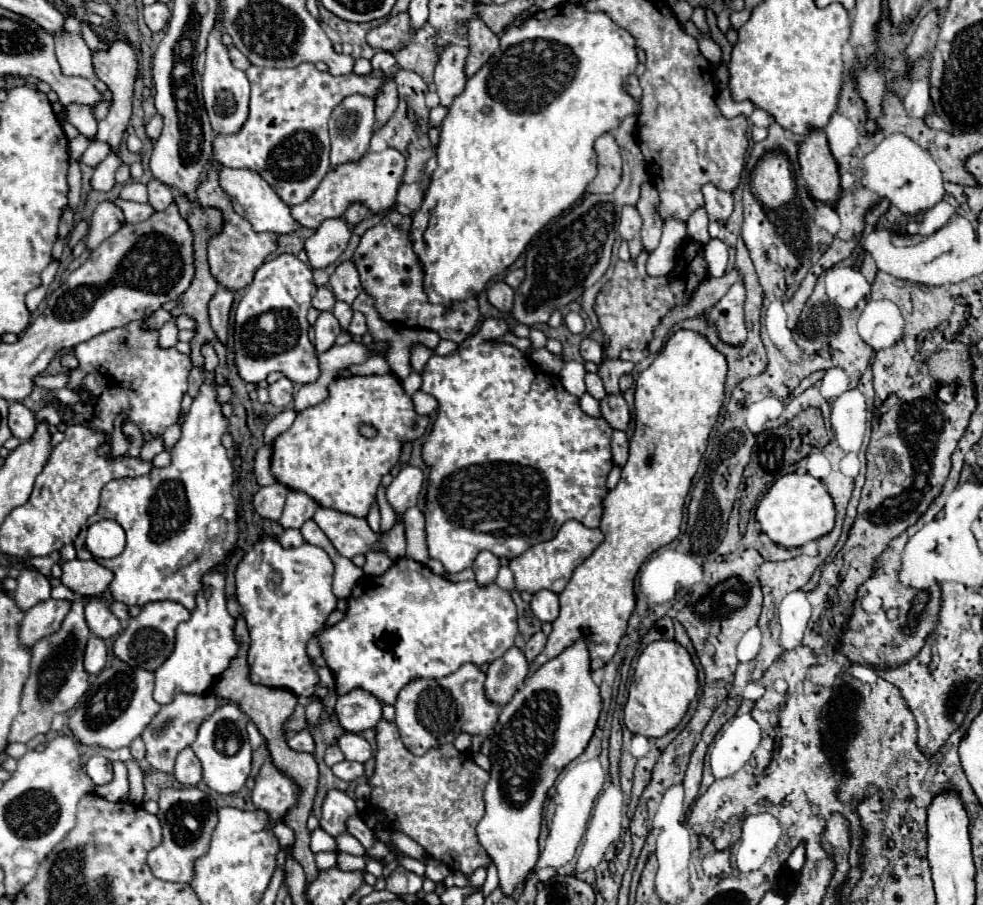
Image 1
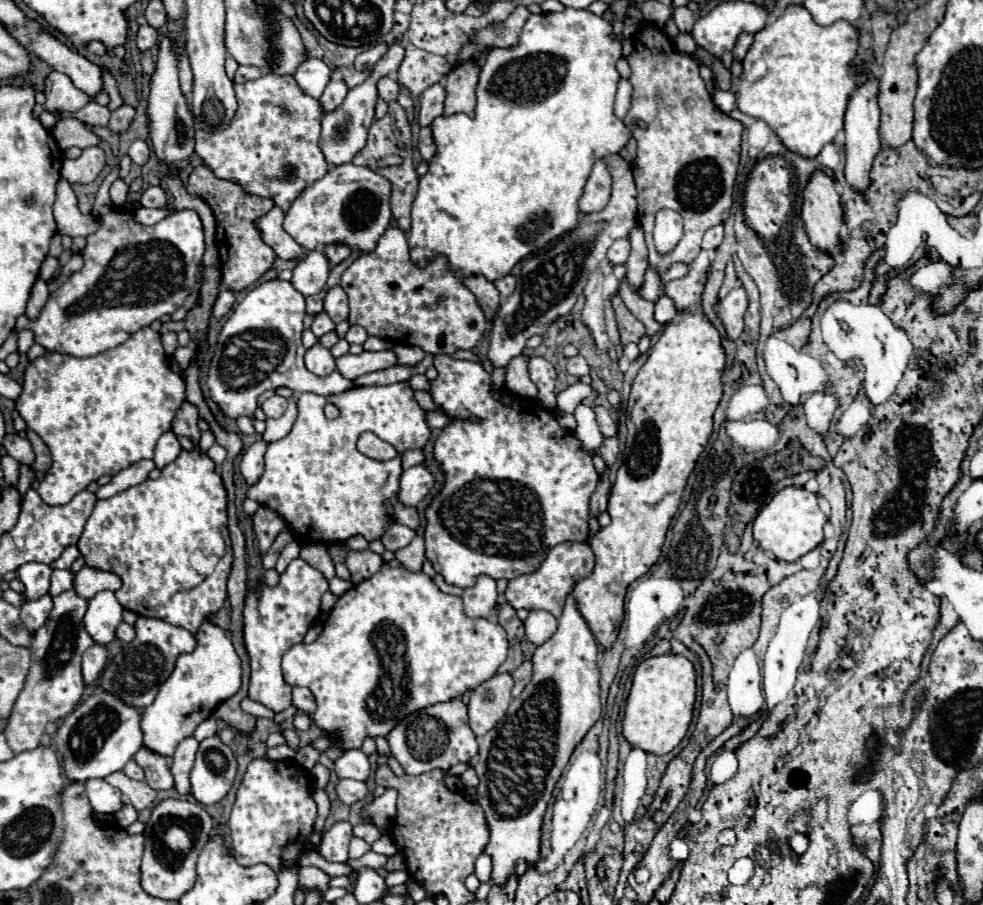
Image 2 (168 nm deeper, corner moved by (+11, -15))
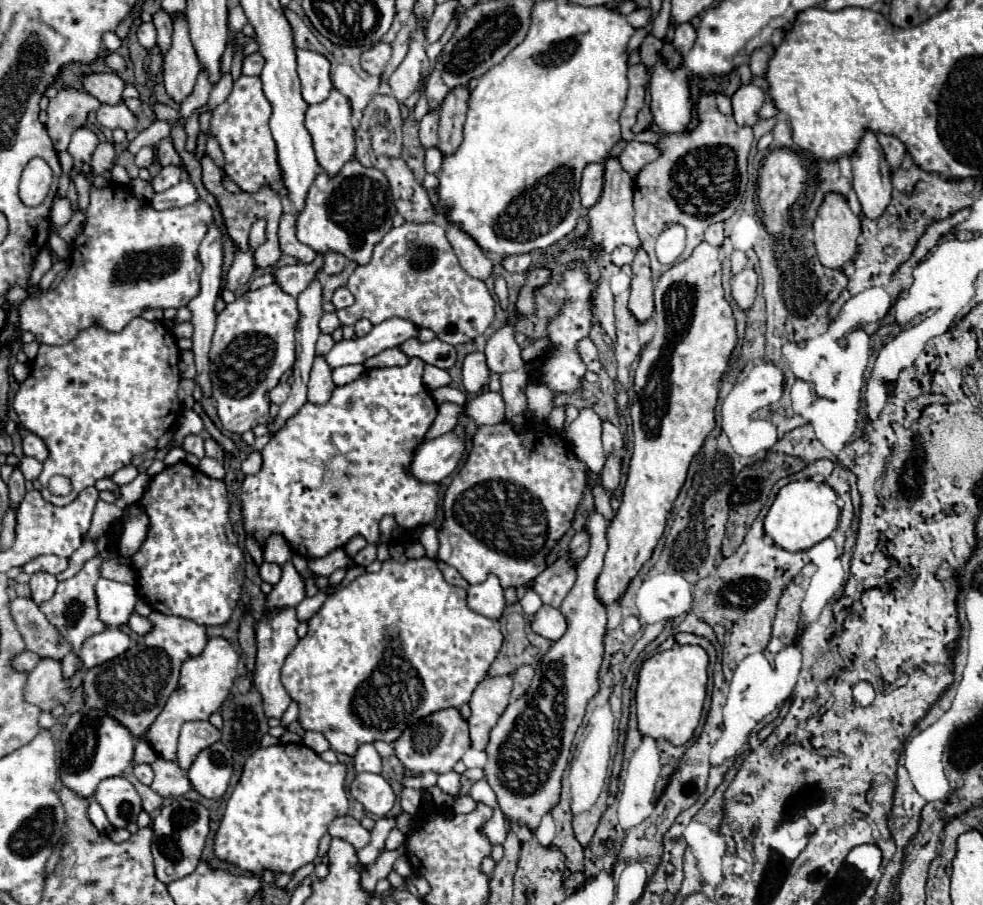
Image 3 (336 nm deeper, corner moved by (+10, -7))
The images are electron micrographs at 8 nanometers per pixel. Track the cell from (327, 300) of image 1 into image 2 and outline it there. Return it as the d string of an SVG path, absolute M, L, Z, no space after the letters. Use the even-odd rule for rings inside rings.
M320 312L320 314L314 314L314 322L312 322L312 328L310 330L314 332L316 338L320 338L322 334L334 330L334 322L330 320L330 316L326 312Z

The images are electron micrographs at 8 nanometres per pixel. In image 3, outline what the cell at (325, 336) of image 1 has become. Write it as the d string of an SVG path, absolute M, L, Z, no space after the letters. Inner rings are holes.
M317 356L311 370L311 380L307 386L307 400L313 404L327 404L335 384L331 380L331 370L325 364L323 356Z

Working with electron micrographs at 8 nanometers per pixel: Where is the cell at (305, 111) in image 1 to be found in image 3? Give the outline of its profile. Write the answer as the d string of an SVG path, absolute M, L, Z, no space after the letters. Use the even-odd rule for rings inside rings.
M241 74L241 78L233 84L229 98L213 110L209 134L215 136L217 142L221 144L221 150L225 154L225 174L229 174L241 186L243 192L257 192L257 188L269 184L281 198L285 198L285 192L281 192L281 172L277 172L277 150L273 144L273 136L269 132L269 112L271 108L269 100L265 100L261 80Z

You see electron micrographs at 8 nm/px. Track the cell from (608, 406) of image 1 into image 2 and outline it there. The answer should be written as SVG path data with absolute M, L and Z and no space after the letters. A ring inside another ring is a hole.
M612 436L612 438L604 438L604 442L600 444L600 456L604 458L604 462L608 464L608 466L612 466L614 464L614 460L616 460L616 456L618 456L618 438L616 436Z

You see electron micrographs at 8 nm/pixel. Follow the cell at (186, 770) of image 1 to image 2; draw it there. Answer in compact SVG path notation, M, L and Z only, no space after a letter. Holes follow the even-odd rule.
M194 736L184 738L174 752L174 764L172 764L172 776L174 776L174 788L178 794L188 794L190 792L190 780L188 774L192 770L194 764L194 756L196 756L196 748L198 748L198 740Z

